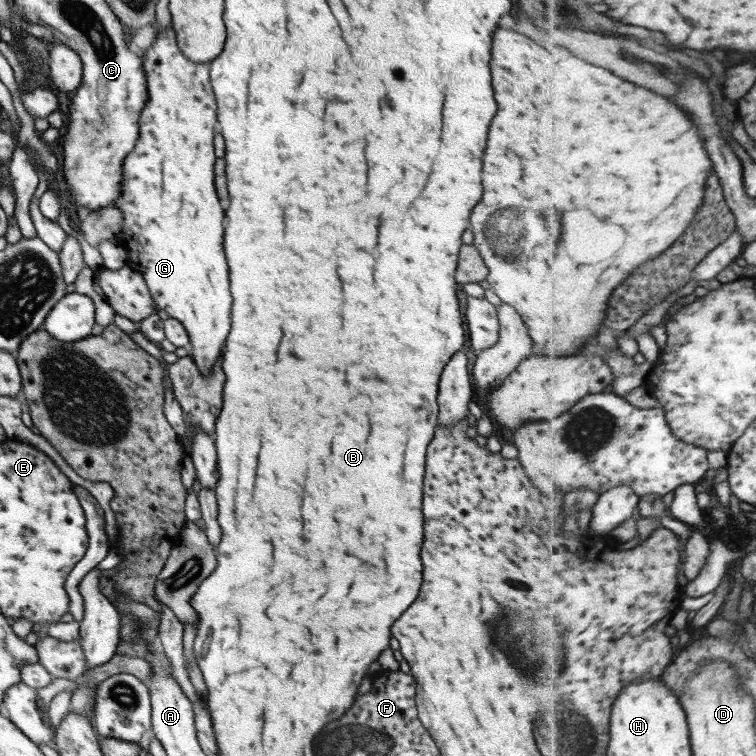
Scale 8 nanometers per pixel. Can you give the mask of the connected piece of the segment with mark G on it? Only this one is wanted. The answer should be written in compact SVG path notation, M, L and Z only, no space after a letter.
M171 24L166 29L155 27L155 38L144 50L141 62L147 100L139 111L139 134L131 152L122 158L122 189L112 208L117 209L122 218L120 232L126 244L123 247L129 253L127 266L139 271L155 307L183 325L190 344L188 353L200 373L208 375L222 354L222 344L230 329L232 305L222 247L224 210L219 206L214 187L216 156L212 140L217 129L216 102L207 64L187 62L176 45Z

